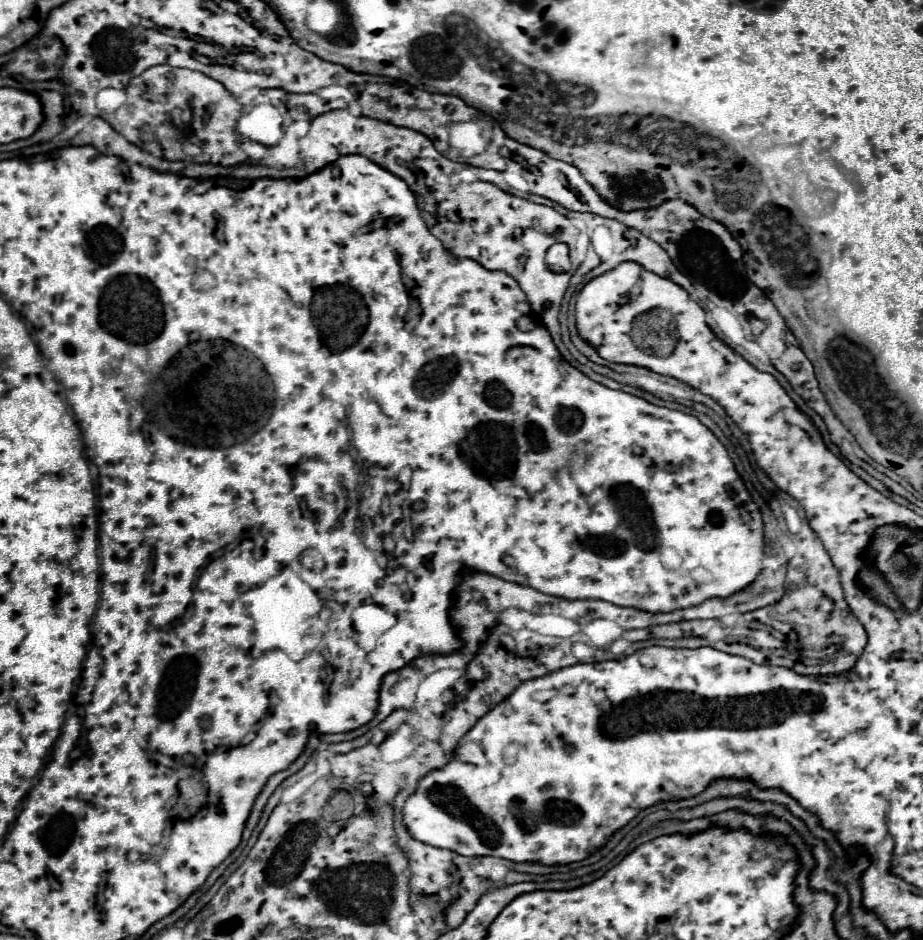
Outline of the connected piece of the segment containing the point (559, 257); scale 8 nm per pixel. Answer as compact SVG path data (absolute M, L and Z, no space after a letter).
M558 242L552 246L552 264L558 264L558 272L570 270L570 258L568 258L568 246Z

